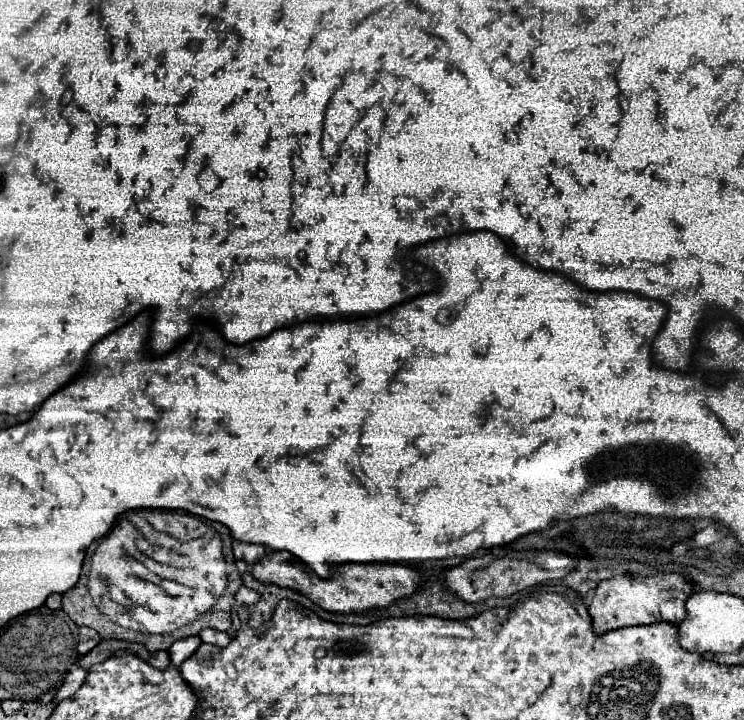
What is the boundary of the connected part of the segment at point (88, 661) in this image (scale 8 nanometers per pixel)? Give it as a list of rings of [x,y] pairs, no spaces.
[[[102,640],[94,650],[90,650],[88,654],[84,654],[84,656],[78,660],[78,664],[80,664],[82,668],[88,670],[90,666],[94,666],[94,664],[106,660],[108,656],[116,654],[120,648],[126,648],[126,642],[118,642],[118,640]]]

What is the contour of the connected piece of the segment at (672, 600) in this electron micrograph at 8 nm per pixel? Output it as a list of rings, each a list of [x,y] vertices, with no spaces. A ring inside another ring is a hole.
[[[662,572],[656,576],[632,576],[622,574],[608,580],[602,580],[596,588],[594,598],[588,604],[594,630],[598,634],[622,626],[638,626],[638,624],[652,624],[652,622],[674,622],[680,624],[686,618],[686,600],[692,596],[694,586],[692,582],[674,572]]]

